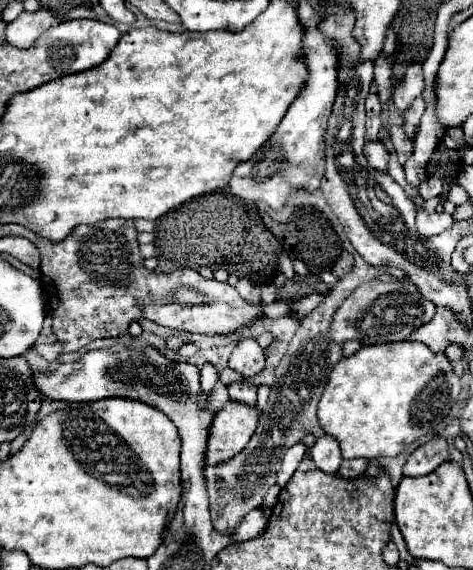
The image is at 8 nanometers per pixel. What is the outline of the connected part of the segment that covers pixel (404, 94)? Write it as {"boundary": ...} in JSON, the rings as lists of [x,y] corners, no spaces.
{"boundary":[[[419,65],[409,67],[403,81],[395,87],[395,93],[393,93],[393,103],[395,103],[395,107],[399,109],[401,115],[405,115],[405,111],[409,109],[413,99],[421,95],[423,87],[425,87],[425,83],[423,83],[421,67]]]}

